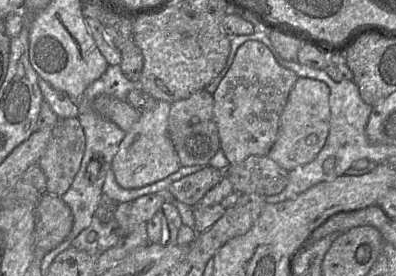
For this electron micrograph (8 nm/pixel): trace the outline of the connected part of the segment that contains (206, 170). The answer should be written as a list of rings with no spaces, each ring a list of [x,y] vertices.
[[[205,166],[201,170],[186,175],[173,182],[167,190],[178,201],[192,207],[196,205],[204,195],[216,186],[224,177],[223,171]]]

